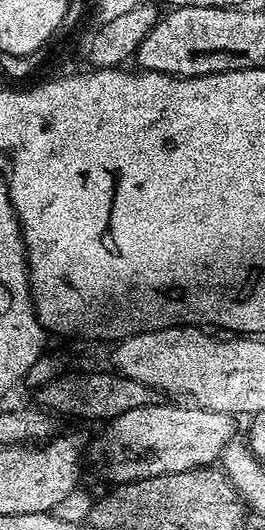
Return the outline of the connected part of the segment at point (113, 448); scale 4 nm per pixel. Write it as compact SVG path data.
M158 404L133 408L132 411L108 421L105 426L107 431L92 446L91 443L89 446L89 458L91 456L92 460L99 465L100 476L108 478L111 484L122 484L145 480L153 476L165 476L173 472L189 472L202 466L214 467L219 461L225 444L236 437L236 419L225 412L213 412L194 404L179 405L183 406Z

